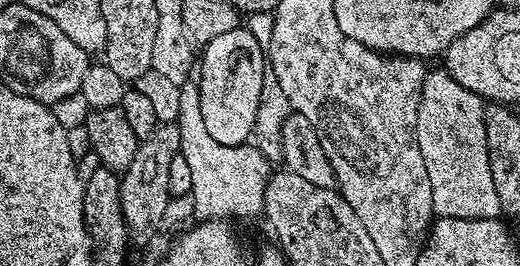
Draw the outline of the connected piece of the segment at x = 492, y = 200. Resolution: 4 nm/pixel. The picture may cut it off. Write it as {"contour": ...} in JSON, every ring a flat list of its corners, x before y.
{"contour":[[443,69,430,70,421,90,421,100,417,110,417,144,427,165,427,177,431,181,431,193,436,210,451,213,454,219,496,219,501,215,499,193,495,193,495,181,487,153,485,136,485,107,481,96,463,89]]}

